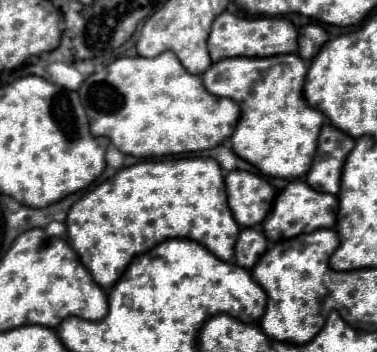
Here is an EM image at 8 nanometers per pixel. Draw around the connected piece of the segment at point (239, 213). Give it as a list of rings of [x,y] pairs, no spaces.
[[[230,171],[226,175],[226,191],[234,219],[242,227],[260,225],[276,197],[276,189],[250,171]]]

